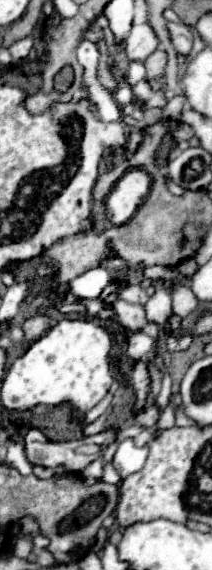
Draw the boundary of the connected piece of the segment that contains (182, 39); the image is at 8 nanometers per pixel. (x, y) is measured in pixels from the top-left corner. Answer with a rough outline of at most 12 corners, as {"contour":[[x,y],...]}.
{"contour":[[182,22],[166,24],[170,42],[180,54],[192,48],[192,32]]}

